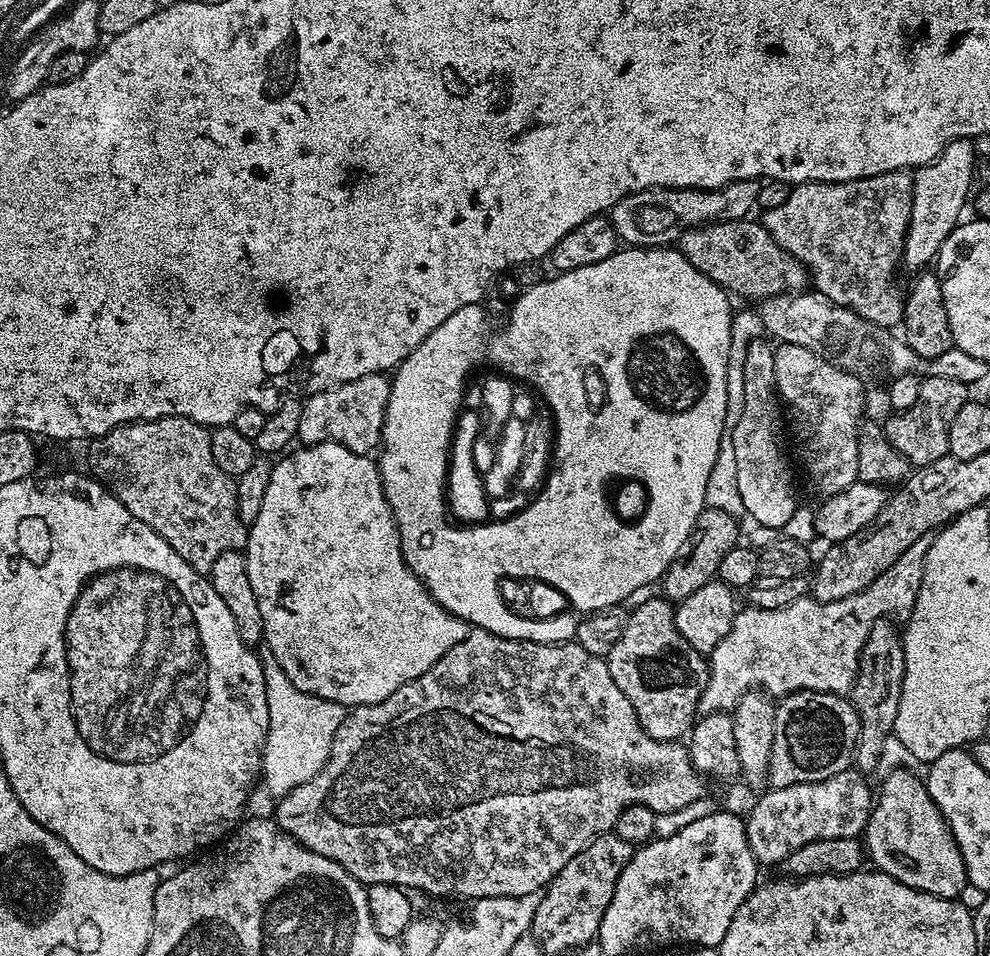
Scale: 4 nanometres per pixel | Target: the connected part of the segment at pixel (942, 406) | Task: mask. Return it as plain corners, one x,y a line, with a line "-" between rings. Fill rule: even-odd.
925,376
921,379
918,390
918,402
904,412
889,415
882,427
886,438
905,456
912,466
923,466
938,462
938,458
948,455
950,442
950,422
954,422
954,414
962,410
962,406
970,399
969,385
954,382
954,378
938,378

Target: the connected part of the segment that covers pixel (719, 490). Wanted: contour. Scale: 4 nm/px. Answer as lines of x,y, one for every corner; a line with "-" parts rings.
755,310
737,311
732,318
732,353
727,360
727,418
722,442
718,442
718,459
710,470
710,479
706,482
707,507
714,510
724,510
726,514
740,518
745,515
742,506
742,494
738,494
738,466
734,458
734,442
732,430
738,424
741,412
745,406
745,354
751,340
757,340
763,335
763,326
759,313

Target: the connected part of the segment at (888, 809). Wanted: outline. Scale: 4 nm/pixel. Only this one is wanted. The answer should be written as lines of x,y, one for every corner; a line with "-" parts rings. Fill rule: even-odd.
903,767
887,773
884,786
878,790
868,825
862,833
867,859
870,864
872,860
871,867
875,871
885,872
914,890
947,900
963,897
969,882
958,842
934,798
930,798
927,783
908,771
912,770

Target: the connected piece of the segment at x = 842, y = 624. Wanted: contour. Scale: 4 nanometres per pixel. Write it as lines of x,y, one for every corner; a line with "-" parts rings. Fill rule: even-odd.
926,535
918,538
910,550
905,550
902,558
890,566
866,590
858,594
850,594
850,598
838,598
838,602
818,602
811,598
795,600
790,606
782,606
778,610
762,610
744,606
739,609
731,623
731,630
718,642
718,646
709,653
709,670
707,684
697,704
701,715
714,712
732,711
742,694
753,690
767,692
773,698
789,696
791,692
829,692
843,696
851,693
852,684
856,681
860,655
864,649
866,638
870,630
880,620
891,617
892,611
911,613
918,598
918,590
922,586
922,574
926,554
932,545
932,536

